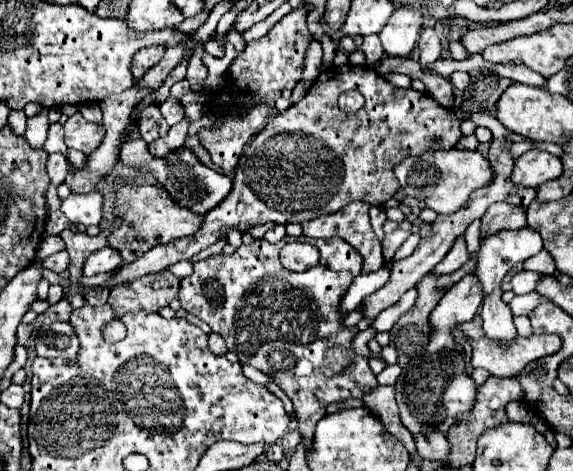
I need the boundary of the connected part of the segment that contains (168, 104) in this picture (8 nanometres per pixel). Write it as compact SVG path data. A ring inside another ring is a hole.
M167 97L159 107L161 107L161 113L163 113L165 121L169 123L169 127L177 125L185 117L185 109L175 97Z

